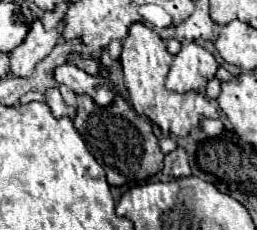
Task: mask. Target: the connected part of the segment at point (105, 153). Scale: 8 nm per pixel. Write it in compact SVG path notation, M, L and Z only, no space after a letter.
M119 93L115 95L115 101L107 107L97 105L89 95L77 95L77 117L73 119L73 123L85 139L91 155L105 169L109 185L137 183L161 171L163 153L151 123L145 117L137 115L137 111Z

